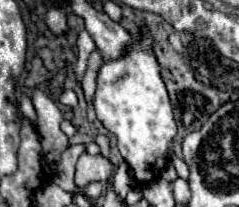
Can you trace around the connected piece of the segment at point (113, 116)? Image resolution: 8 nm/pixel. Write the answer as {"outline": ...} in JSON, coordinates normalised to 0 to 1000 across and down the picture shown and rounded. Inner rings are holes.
{"outline":[[[607,179],[531,237],[506,285],[439,295],[414,333],[406,440],[389,478],[406,565],[481,652],[498,739],[540,797],[573,903],[598,903],[674,845],[707,787],[707,720],[724,662],[741,652],[724,517],[665,362],[665,304],[632,256],[632,208],[640,198]]]}

